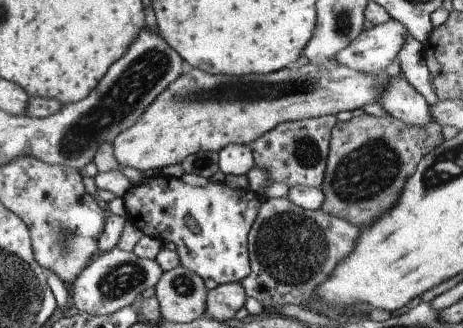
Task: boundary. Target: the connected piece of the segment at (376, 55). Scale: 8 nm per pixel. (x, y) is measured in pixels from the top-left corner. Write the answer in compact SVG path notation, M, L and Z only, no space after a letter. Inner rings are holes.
M396 19L365 27L335 55L339 65L364 74L384 70L406 42L408 31Z

